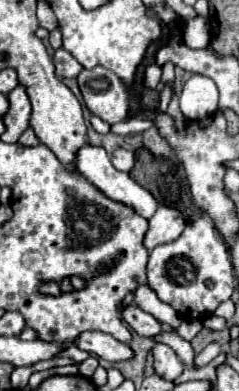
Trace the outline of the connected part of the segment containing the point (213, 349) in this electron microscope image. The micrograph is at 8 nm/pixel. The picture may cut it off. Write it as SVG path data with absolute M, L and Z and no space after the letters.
M212 343L208 345L204 351L200 351L196 357L194 357L194 367L202 367L202 365L208 365L218 353L222 351L222 347L218 343Z

